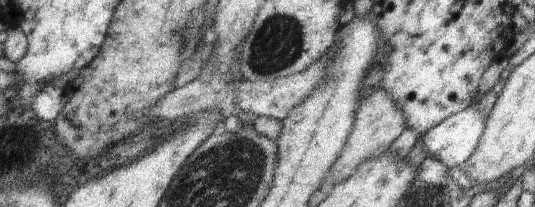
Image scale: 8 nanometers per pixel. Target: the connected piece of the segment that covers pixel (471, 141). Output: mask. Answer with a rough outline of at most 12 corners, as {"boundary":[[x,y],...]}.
{"boundary":[[469,106],[429,129],[421,146],[446,167],[477,148],[487,117]]}

